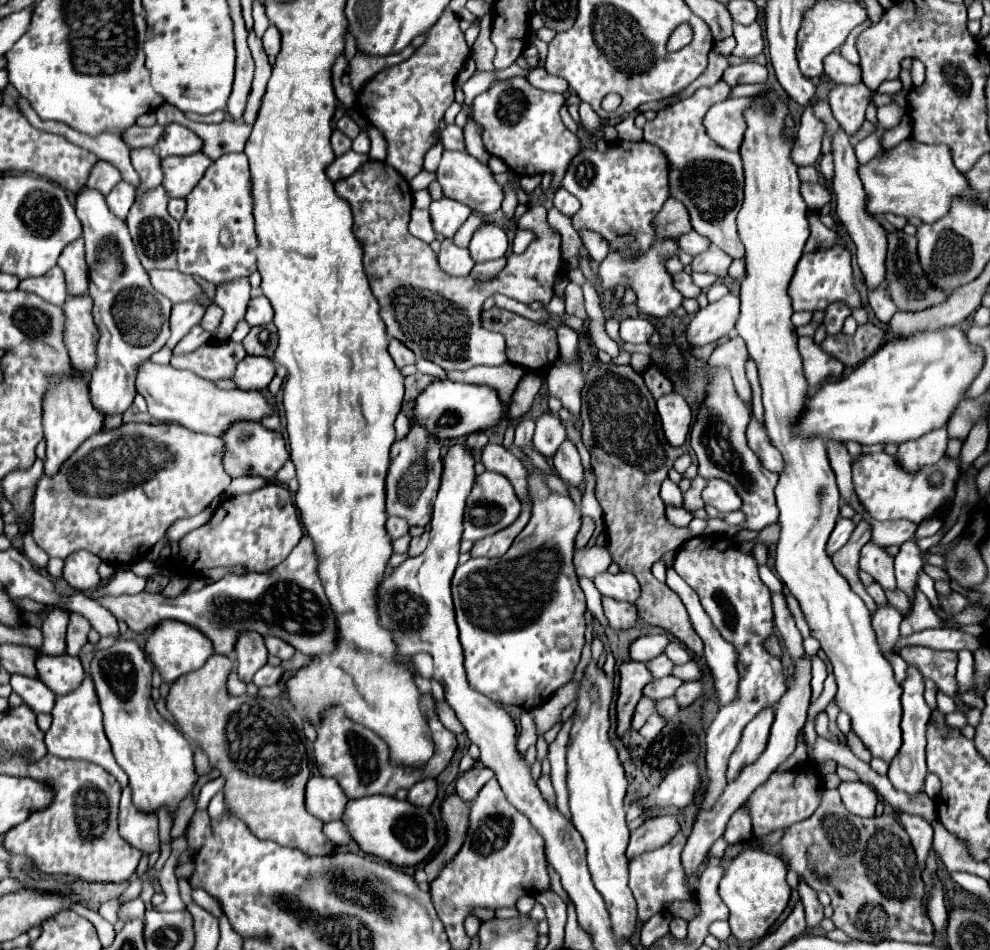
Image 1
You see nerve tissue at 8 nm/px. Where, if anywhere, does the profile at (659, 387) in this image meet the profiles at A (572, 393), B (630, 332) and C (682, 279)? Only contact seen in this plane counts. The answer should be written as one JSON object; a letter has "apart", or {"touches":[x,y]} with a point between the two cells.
{"A":"apart","B":"apart","C":"apart"}

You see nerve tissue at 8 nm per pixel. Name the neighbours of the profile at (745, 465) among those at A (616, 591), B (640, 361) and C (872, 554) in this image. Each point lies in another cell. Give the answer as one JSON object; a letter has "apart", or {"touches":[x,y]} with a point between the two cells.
{"A":"apart","B":"apart","C":"apart"}

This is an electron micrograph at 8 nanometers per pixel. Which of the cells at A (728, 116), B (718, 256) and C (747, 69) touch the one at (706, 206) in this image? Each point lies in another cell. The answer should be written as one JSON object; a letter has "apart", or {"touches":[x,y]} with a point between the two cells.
{"A":{"touches":[707,131]},"B":{"touches":[723,250]},"C":{"touches":[726,82]}}

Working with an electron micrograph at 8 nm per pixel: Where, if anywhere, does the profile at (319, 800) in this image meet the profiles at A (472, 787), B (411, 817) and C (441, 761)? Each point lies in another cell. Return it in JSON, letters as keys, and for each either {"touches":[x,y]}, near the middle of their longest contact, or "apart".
{"A":"apart","B":{"touches":[344,810]},"C":{"touches":[336,781]}}

